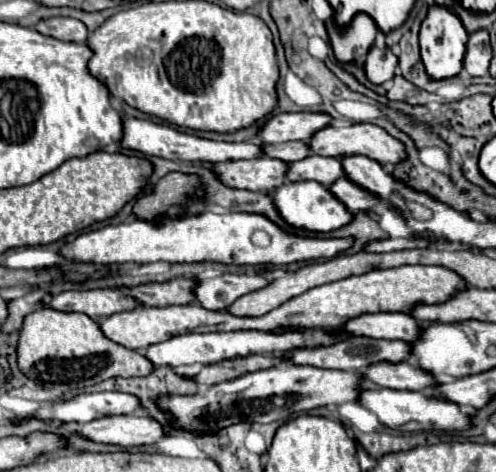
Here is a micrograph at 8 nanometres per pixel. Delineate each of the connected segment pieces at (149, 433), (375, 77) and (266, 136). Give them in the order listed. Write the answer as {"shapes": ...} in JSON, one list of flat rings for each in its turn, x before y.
{"shapes":[[[112,415,100,417,80,427,80,433,98,443,112,443,120,447,138,447,156,443,166,437,166,429,152,417,140,415]],[[372,47,366,59,366,75,372,83,382,85,394,77,394,69,398,65,398,57,392,53,390,47]],[[280,113,274,115,260,131,264,143,286,143,296,139,310,139,310,135,328,127,332,117,328,113]]]}

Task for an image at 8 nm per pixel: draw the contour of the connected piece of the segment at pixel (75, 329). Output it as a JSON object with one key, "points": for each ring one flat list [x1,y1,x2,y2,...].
{"points":[[52,307,38,309,24,319,18,341,18,365,26,377,44,389,60,389,64,393,92,387,110,377,146,377,154,371,146,355,106,339,98,321,84,313,64,313]]}

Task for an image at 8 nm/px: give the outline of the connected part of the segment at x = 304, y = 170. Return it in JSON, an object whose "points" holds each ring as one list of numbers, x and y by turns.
{"points":[[310,155,302,161,290,163,288,169,288,179,290,181,318,181,322,185,330,185,344,177,346,173,342,171,342,163,336,157,322,157,322,155]]}

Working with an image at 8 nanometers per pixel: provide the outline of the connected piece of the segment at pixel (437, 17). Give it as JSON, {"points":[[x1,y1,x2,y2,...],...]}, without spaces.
{"points":[[442,5,430,7,430,11,420,27,420,51,422,51,422,61,426,65,426,71,432,79,454,77,462,71,466,39,468,39,468,33,462,27,462,21,458,19,456,13,452,13,448,7,442,7]]}

